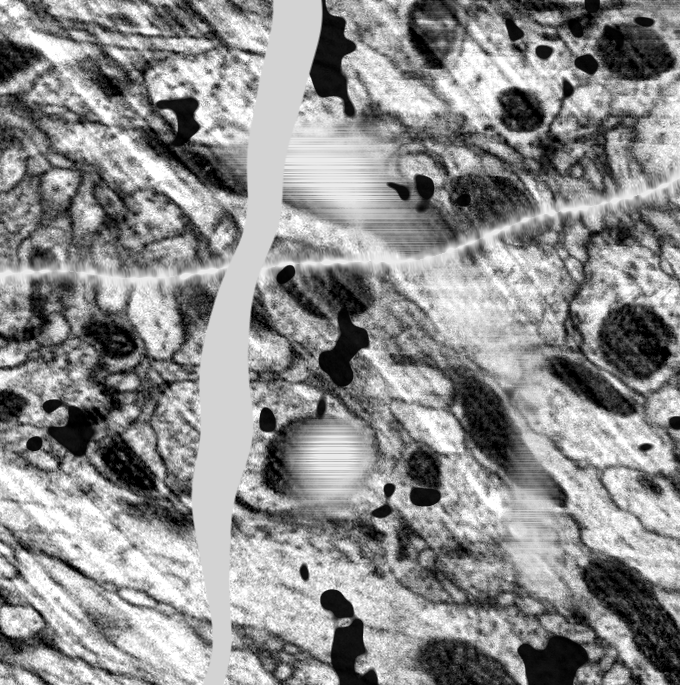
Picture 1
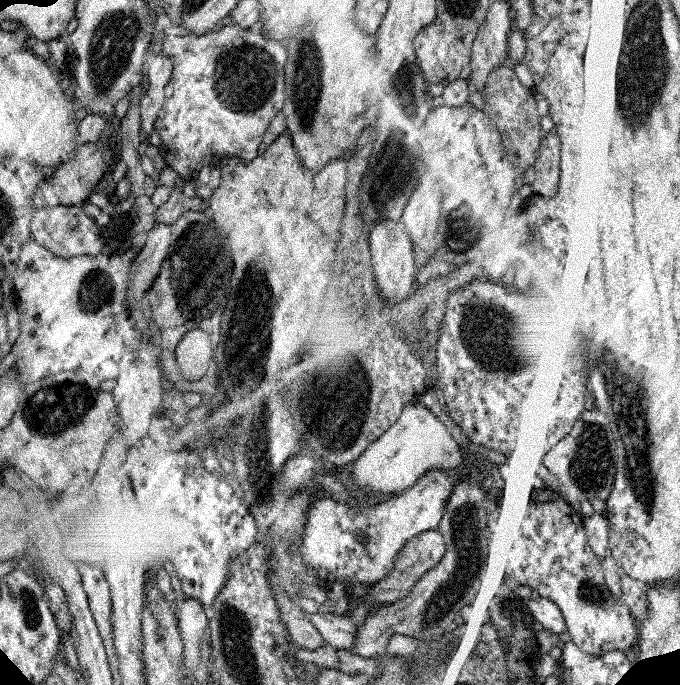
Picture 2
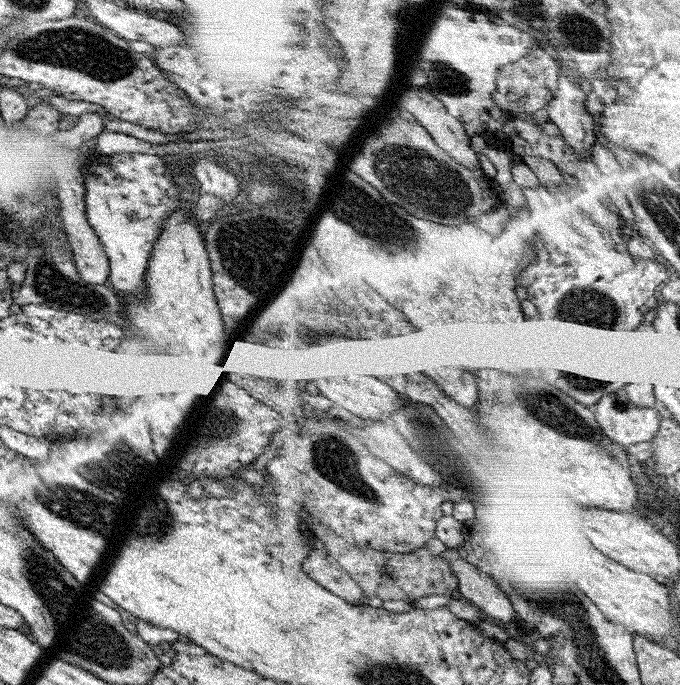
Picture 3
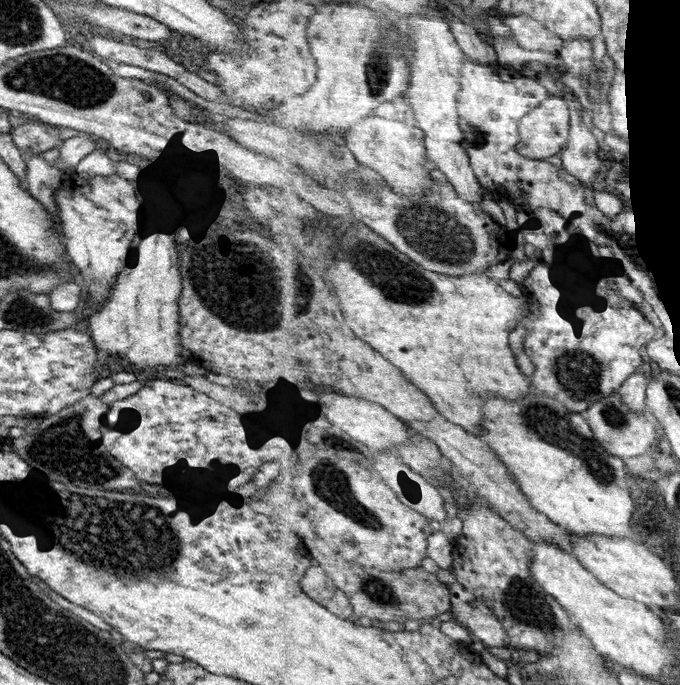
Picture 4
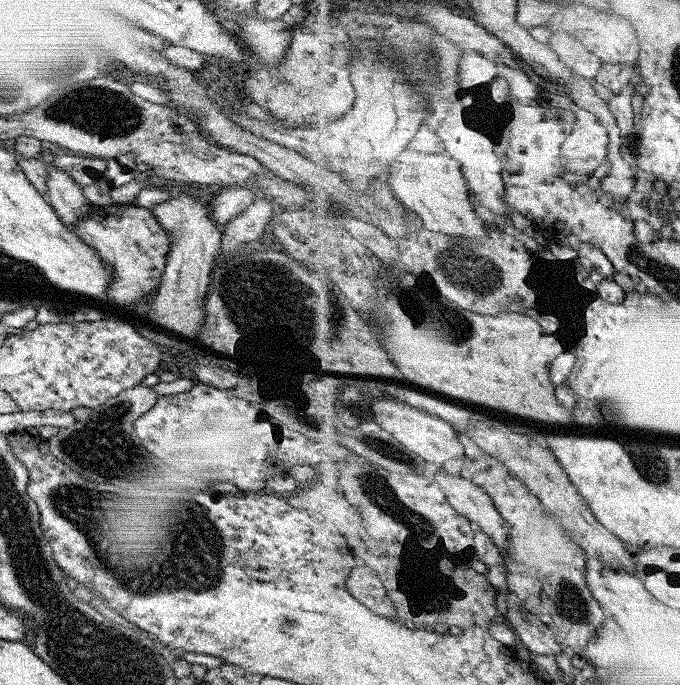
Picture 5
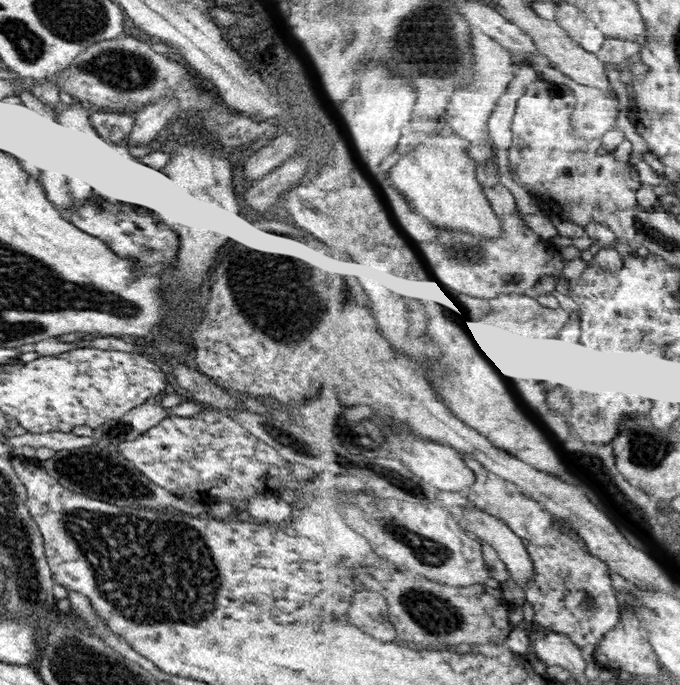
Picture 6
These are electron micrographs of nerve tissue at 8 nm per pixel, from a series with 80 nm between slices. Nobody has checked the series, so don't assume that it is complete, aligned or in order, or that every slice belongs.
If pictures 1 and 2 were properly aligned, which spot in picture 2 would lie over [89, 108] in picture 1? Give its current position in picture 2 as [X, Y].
[264, 641]

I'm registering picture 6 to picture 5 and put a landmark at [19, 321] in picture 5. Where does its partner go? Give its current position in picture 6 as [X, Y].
[14, 353]

